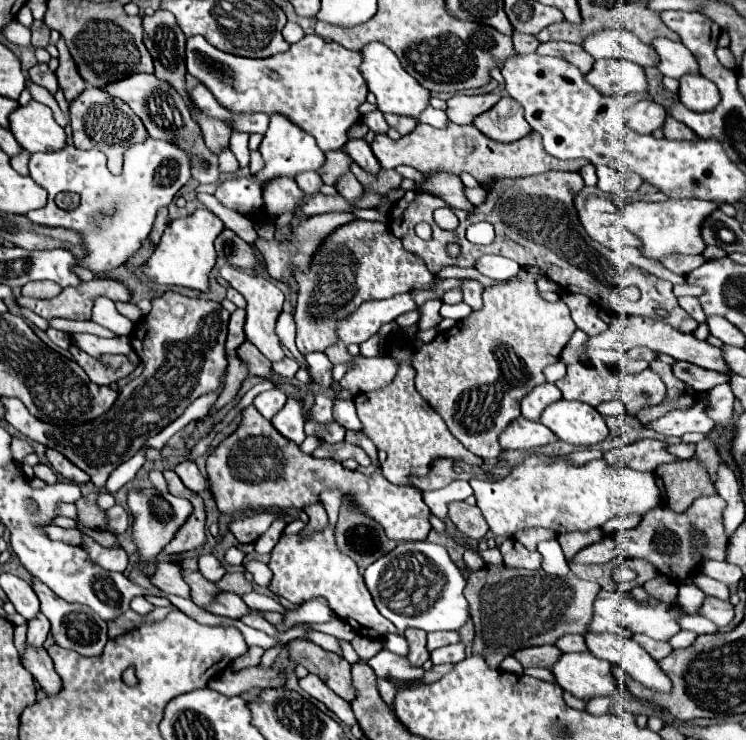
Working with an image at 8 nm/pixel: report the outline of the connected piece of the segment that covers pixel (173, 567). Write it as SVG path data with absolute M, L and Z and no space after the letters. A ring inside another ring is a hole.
M156 561L152 569L152 585L162 589L164 593L174 593L180 597L190 597L190 587L184 583L180 575L180 565L176 563L166 563L166 561Z

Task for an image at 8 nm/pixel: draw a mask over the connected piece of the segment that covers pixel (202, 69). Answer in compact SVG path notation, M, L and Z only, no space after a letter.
M196 35L186 41L186 67L188 73L194 75L200 83L204 83L210 93L230 111L246 113L246 111L264 111L268 115L272 113L284 113L290 121L300 125L300 129L308 131L318 147L322 151L334 151L348 141L346 133L348 129L360 121L358 105L366 101L368 87L358 71L362 59L358 51L348 51L342 45L334 41L324 41L318 35L306 35L302 41L290 45L286 53L268 57L268 59L246 59L238 55L224 53L216 47L212 47L204 37Z

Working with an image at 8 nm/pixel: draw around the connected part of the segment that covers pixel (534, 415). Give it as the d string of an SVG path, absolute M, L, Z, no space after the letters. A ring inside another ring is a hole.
M544 383L538 385L536 389L532 389L524 399L522 399L522 415L530 421L538 421L540 413L544 411L544 407L548 407L550 403L562 399L562 393L556 385L552 383Z

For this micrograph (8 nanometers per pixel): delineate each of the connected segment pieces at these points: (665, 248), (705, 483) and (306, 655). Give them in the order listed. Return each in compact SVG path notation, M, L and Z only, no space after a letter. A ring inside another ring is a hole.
M666 199L662 203L636 201L624 207L622 221L624 225L642 239L642 253L654 261L660 261L664 255L682 253L682 255L700 255L704 253L704 241L700 239L702 221L716 209L710 201L700 199Z
M694 459L658 465L654 473L658 489L664 495L664 505L676 513L686 511L696 497L716 493L710 475L702 469L702 463Z
M296 639L290 643L290 657L304 665L310 673L318 675L338 697L346 699L348 703L356 699L356 689L350 677L350 663L336 655L320 649L308 639Z

